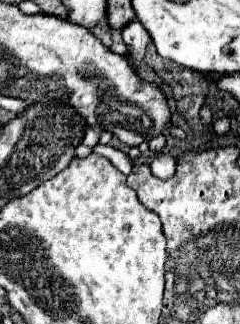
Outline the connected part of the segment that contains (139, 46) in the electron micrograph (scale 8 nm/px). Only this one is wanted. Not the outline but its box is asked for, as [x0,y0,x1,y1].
[122,20,152,66]

